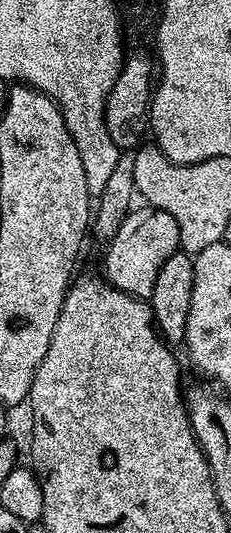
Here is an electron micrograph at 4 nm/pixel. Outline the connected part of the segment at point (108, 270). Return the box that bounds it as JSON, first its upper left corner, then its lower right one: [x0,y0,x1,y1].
[103,204,181,300]

